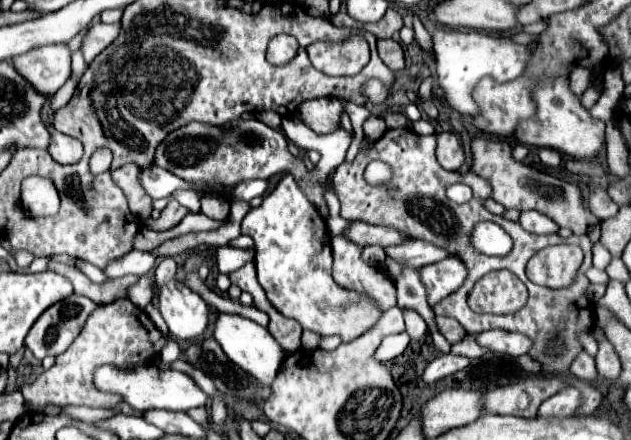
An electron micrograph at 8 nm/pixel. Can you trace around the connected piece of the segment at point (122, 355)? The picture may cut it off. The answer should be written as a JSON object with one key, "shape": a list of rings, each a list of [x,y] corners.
{"shape":[[[117,299],[107,305],[99,305],[93,315],[89,315],[83,331],[71,343],[71,347],[55,357],[55,365],[43,371],[33,383],[23,379],[21,393],[33,407],[41,411],[47,403],[59,407],[88,406],[96,408],[113,408],[122,401],[116,394],[99,391],[93,383],[93,371],[101,365],[113,365],[117,369],[133,369],[137,365],[153,365],[167,345],[167,337],[153,325],[149,315],[135,307],[129,299]]]}

